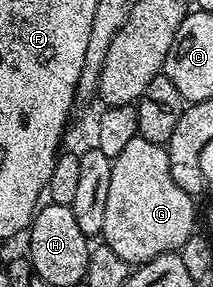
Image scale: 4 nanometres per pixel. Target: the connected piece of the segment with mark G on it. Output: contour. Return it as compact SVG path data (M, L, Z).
M134 138L111 163L113 176L109 176L109 197L105 203L105 224L102 241L121 260L138 268L144 262L162 254L178 252L196 233L196 199L185 192L185 188L173 180L169 172L169 156L166 145Z

